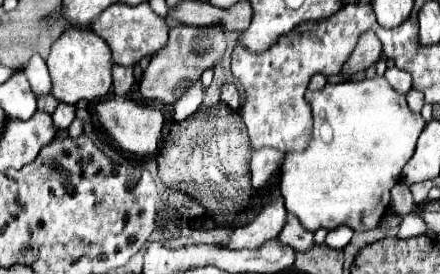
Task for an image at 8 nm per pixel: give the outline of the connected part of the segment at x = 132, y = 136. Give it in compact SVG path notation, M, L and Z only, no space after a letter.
M113 64L113 88L115 88L115 98L103 102L101 108L95 108L97 118L101 126L107 130L107 134L127 152L137 154L137 156L151 156L157 152L159 140L161 140L161 130L163 130L163 114L155 112L153 108L139 108L133 100L127 98L131 86L135 84L133 78L133 66L119 66Z

